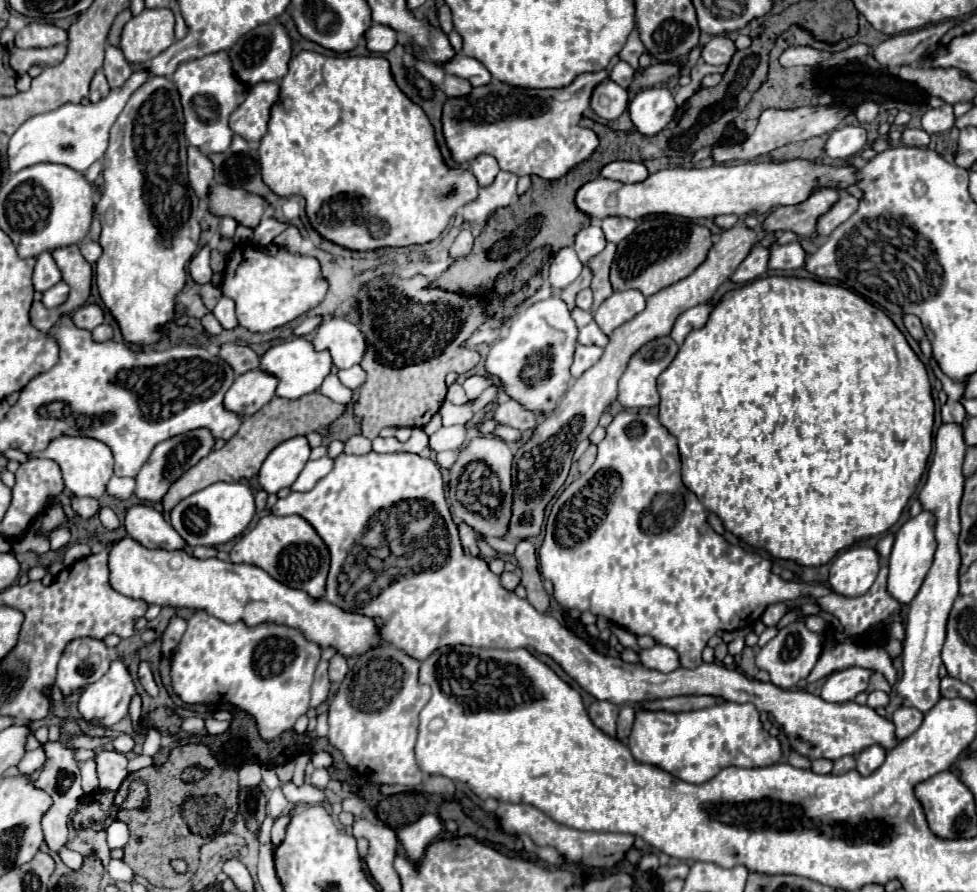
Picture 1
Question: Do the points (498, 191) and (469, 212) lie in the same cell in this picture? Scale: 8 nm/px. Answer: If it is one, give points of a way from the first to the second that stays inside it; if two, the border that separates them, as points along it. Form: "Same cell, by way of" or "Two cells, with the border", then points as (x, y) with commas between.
Same cell, by way of (484, 206)

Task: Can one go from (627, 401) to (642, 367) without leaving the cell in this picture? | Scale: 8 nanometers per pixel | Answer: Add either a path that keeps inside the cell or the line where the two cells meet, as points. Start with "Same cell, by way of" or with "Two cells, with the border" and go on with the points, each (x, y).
Same cell, by way of (636, 384)

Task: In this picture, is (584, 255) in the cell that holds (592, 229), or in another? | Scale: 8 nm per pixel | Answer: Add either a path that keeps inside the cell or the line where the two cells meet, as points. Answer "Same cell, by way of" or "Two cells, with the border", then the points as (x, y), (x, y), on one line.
Same cell, by way of (586, 253)

